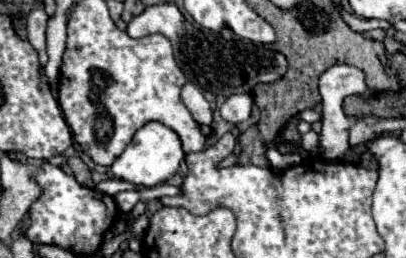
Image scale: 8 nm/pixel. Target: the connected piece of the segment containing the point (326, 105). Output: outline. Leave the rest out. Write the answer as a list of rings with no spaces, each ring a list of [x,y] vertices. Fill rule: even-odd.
[[[333,65],[329,67],[321,79],[319,79],[319,93],[323,97],[323,119],[321,119],[321,131],[319,131],[319,147],[323,149],[323,157],[331,163],[343,161],[345,153],[349,151],[349,127],[351,127],[351,117],[345,115],[343,111],[343,99],[347,95],[367,95],[369,87],[367,81],[363,81],[363,75],[357,73],[357,67],[351,65]]]

